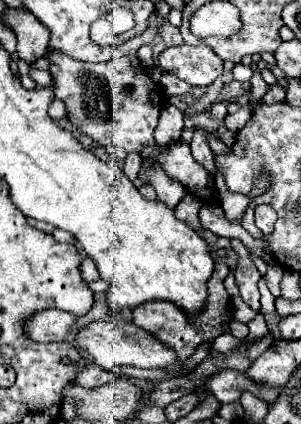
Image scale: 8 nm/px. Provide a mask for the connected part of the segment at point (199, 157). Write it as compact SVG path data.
M196 128L190 146L192 146L192 156L194 156L194 160L196 160L198 164L202 164L202 166L208 170L208 174L214 178L214 174L216 174L214 152L210 150L210 146L208 146L208 142L206 142L206 138L204 138L204 130L198 130L198 128Z

